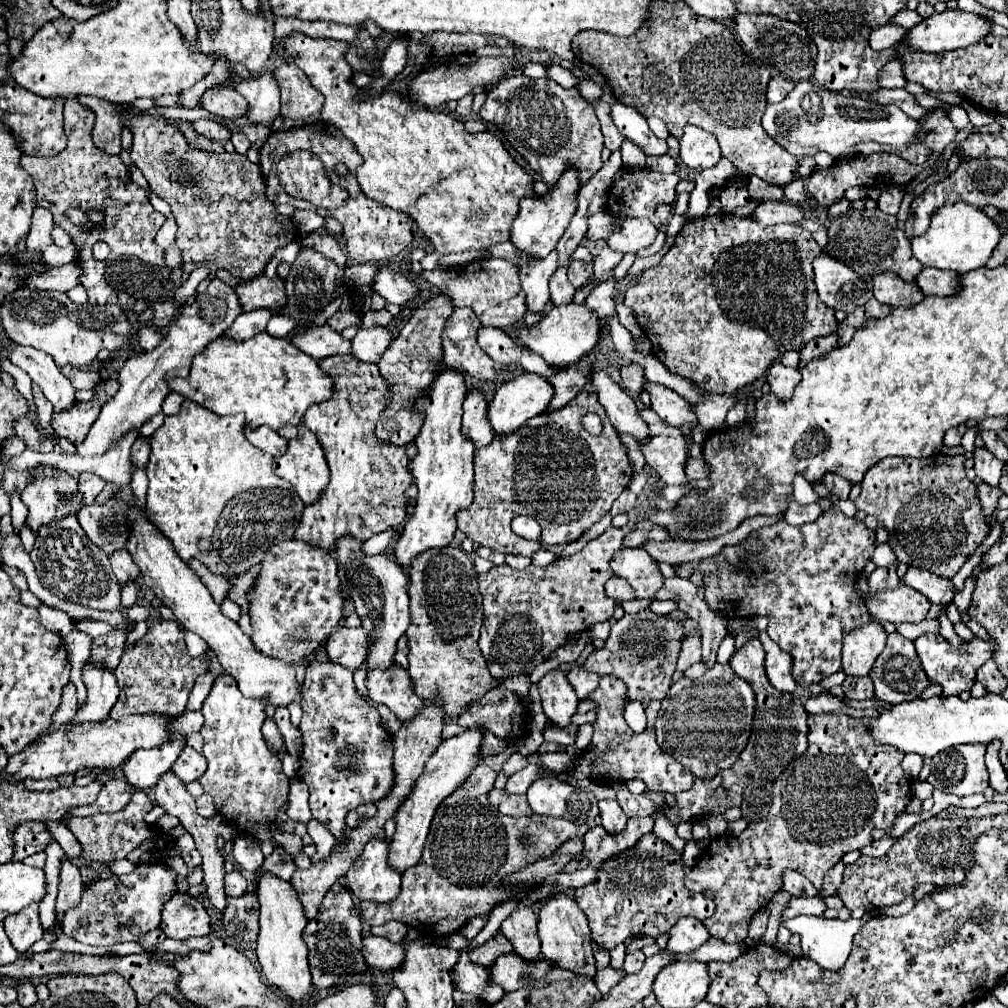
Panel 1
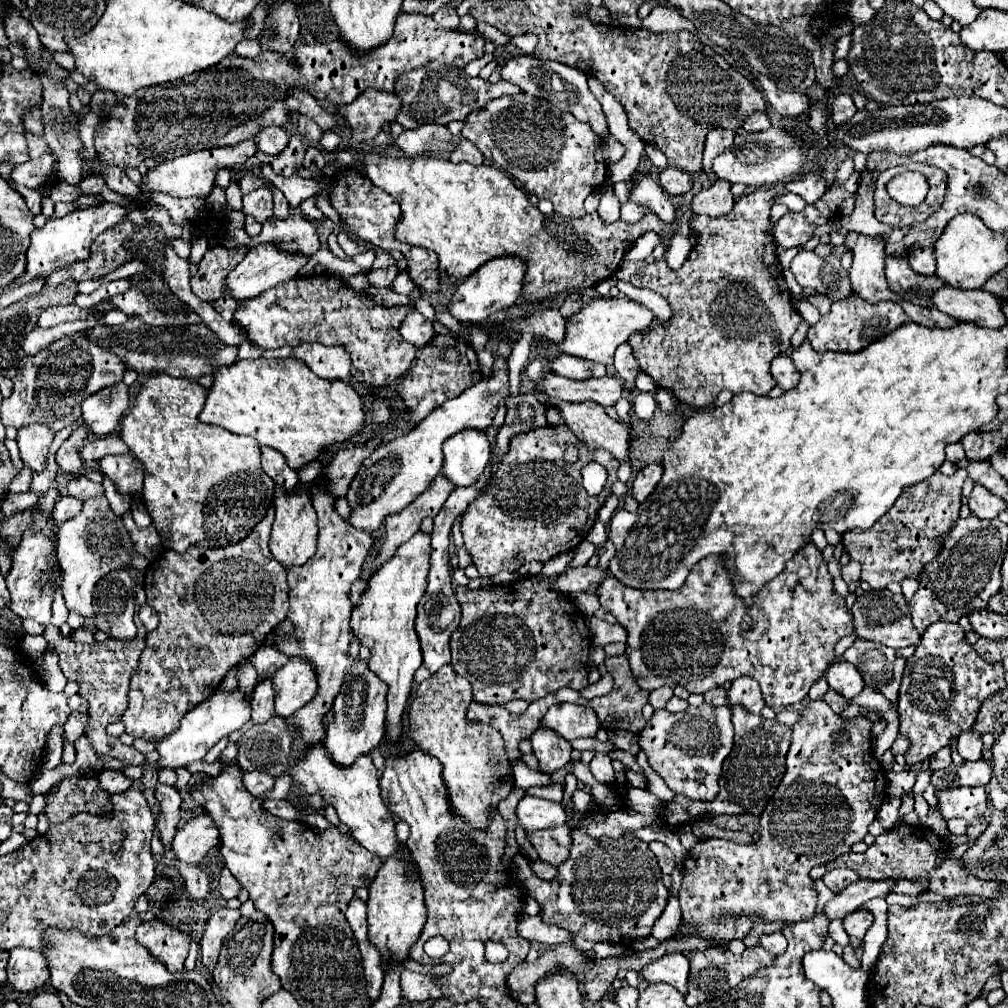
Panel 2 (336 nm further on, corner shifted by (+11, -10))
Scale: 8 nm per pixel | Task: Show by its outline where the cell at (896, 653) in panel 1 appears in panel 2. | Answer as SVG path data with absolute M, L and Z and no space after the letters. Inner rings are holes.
M856 638L856 642L844 652L844 660L858 668L866 686L880 690L892 682L896 650L872 640Z

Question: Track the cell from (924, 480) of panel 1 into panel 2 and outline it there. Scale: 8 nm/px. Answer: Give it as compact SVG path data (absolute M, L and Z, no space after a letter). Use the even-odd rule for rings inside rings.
M958 468L952 476L934 472L930 480L914 484L914 488L906 488L906 492L898 498L898 504L894 504L894 508L890 508L890 512L886 512L886 516L882 516L882 520L878 520L872 528L844 532L842 542L850 558L862 564L860 578L874 590L882 590L890 582L902 582L904 578L918 580L922 568L938 556L944 536L950 534L960 516L960 494L966 478L968 472L964 468Z

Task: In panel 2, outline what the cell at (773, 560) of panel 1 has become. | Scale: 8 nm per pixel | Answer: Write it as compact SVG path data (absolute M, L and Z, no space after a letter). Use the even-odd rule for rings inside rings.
M812 542L804 544L794 558L784 564L784 570L764 584L752 604L746 604L734 592L734 580L726 568L726 556L708 556L694 564L680 590L638 590L616 578L606 578L598 588L598 598L602 608L606 608L618 624L628 630L626 654L630 668L644 690L682 686L688 692L704 694L710 688L746 674L758 680L762 696L772 710L784 710L786 706L800 704L810 686L824 676L826 668L834 660L834 646L838 640L854 632L846 602L834 590L828 562Z

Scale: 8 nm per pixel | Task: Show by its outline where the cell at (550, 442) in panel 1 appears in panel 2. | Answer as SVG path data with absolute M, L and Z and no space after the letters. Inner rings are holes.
M566 424L534 428L534 430L514 438L514 450L510 450L506 454L506 460L502 460L502 464L494 472L494 476L488 484L488 490L482 496L478 496L462 516L464 546L470 552L472 562L478 568L482 578L494 576L502 570L516 572L524 562L530 562L530 560L546 562L546 560L554 558L556 554L574 550L586 538L588 530L596 522L598 508L602 508L606 498L612 494L612 484L616 482L616 470L620 466L616 460L616 468L606 468L608 470L606 488L600 496L592 498L584 490L582 476L580 476L582 466L586 466L592 460L594 460L594 454L590 450L586 450L584 444L580 444L580 440L570 432L570 428ZM570 446L574 446L578 450L578 462L574 462L574 464L568 464L564 460L564 452Z

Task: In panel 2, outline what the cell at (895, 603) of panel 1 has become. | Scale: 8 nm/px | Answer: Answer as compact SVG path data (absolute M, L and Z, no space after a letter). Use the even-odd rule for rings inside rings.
M890 590L862 592L862 596L858 594L858 598L856 598L854 606L852 606L852 616L854 616L856 634L860 638L874 640L874 642L880 642L880 644L896 648L896 650L920 642L920 634L918 634L918 630L914 628L912 620L910 620L908 602L904 600L902 594L898 596L898 594L892 594Z

